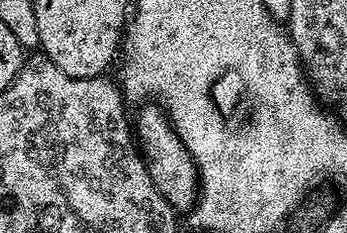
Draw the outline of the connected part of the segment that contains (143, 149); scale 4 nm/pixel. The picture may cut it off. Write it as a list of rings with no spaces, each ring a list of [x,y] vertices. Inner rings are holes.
[[[160,107],[157,108],[147,108],[135,116],[135,138],[147,170],[151,174],[151,182],[155,182],[159,194],[163,194],[165,201],[174,210],[185,214],[197,203],[199,187],[197,163],[181,141],[180,134],[168,115]]]

